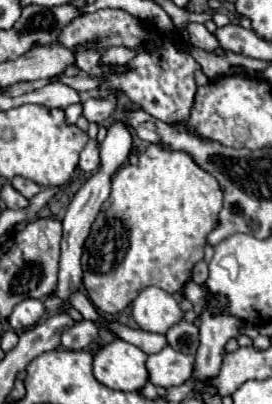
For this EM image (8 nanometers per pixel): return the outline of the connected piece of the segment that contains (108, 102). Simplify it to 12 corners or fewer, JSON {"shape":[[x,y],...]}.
{"shape":[[115,96],[83,102],[83,116],[101,124],[115,110]]}

